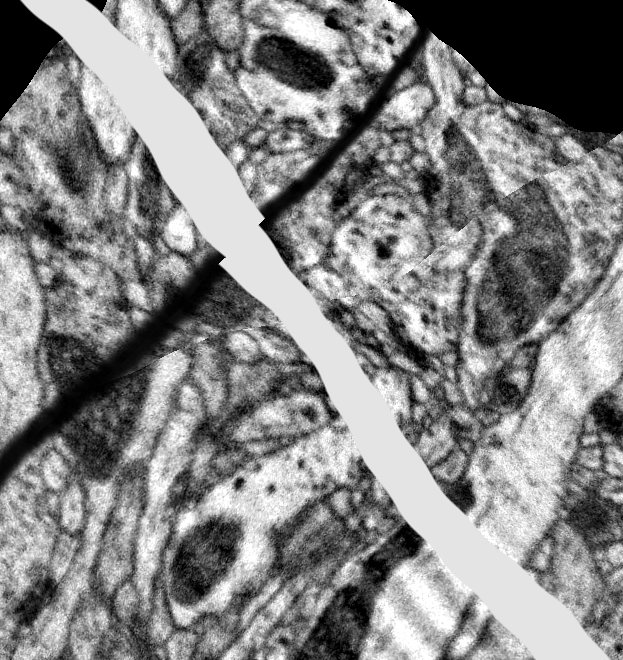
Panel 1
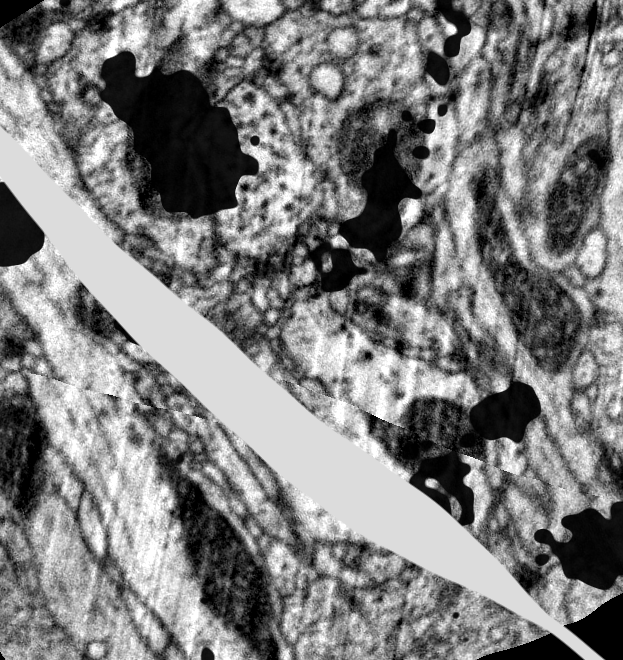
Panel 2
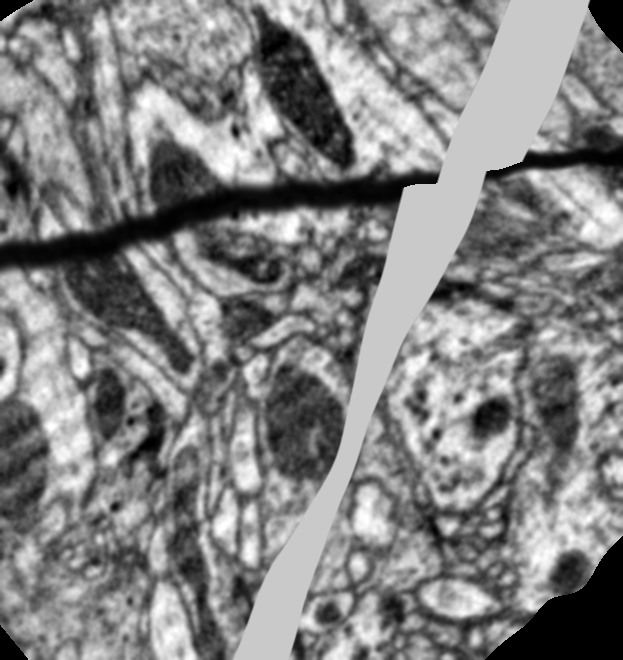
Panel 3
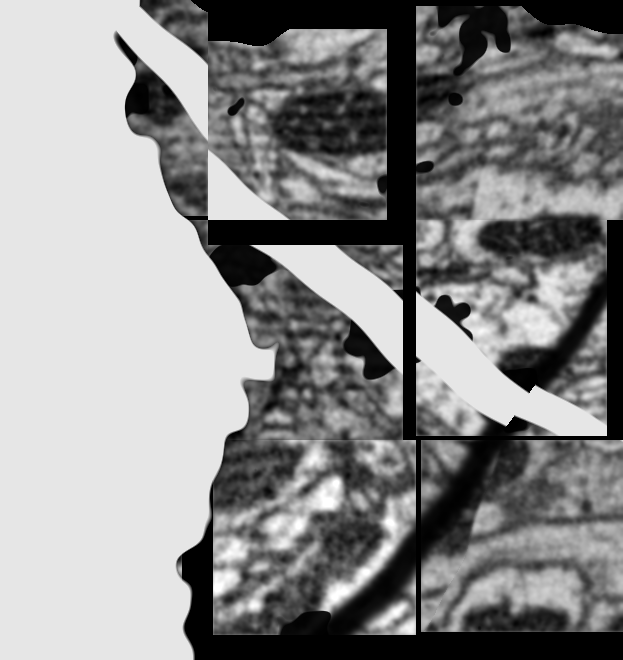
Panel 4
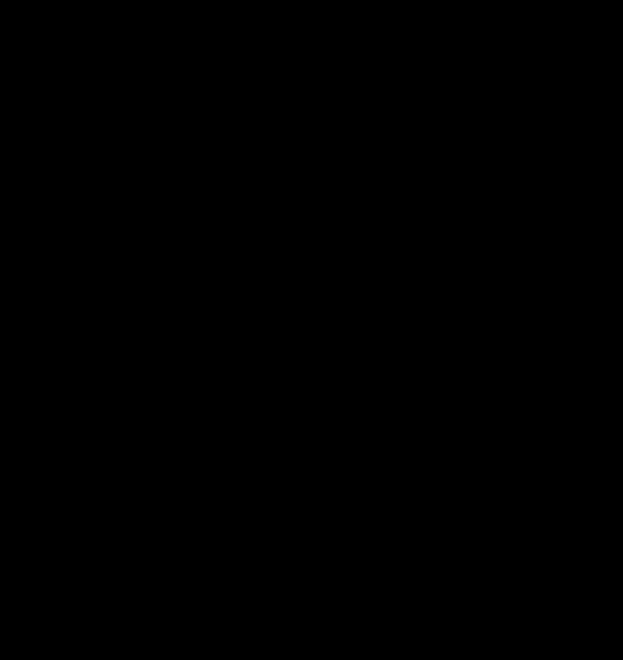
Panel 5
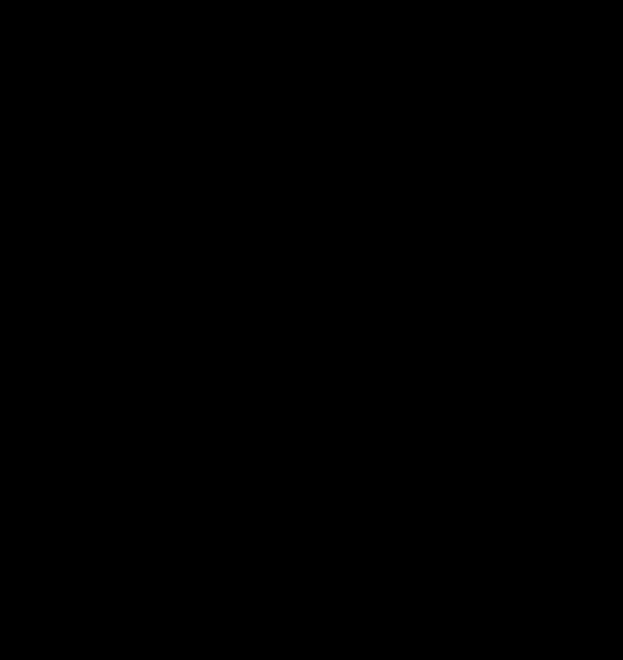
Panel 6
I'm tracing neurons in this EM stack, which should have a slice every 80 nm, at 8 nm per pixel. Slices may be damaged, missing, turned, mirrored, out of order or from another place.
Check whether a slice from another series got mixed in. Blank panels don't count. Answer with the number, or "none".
none

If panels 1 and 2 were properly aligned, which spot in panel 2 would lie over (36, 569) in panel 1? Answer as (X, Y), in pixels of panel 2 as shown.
(617, 443)

